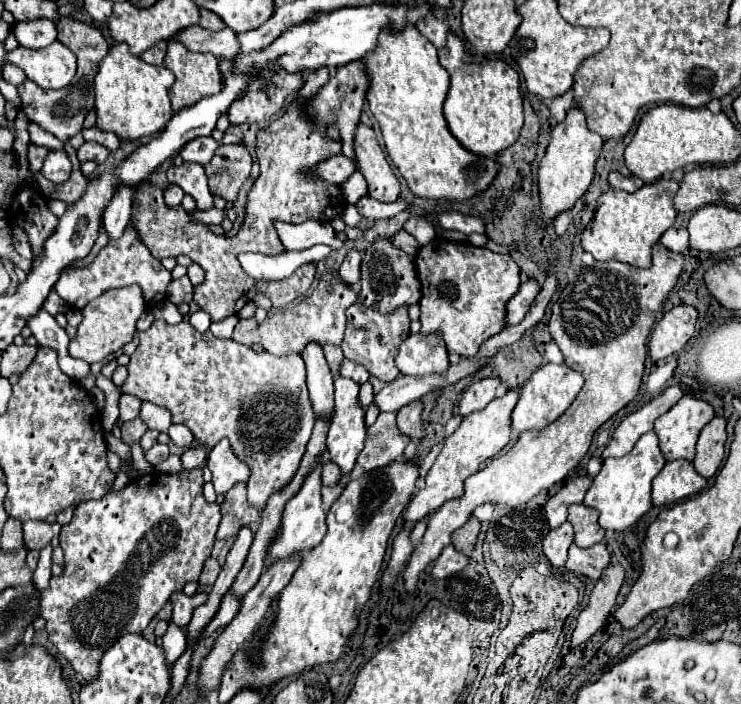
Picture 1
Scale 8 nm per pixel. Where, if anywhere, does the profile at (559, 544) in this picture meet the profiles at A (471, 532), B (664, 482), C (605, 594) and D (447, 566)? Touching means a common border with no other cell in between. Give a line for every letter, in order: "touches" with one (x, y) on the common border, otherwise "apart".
A: apart
B: apart
C: apart
D: apart

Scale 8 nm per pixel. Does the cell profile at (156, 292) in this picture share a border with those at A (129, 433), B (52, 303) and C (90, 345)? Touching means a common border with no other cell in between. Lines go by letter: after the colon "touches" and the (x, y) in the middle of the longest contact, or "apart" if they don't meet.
A: apart
B: touches (61, 297)
C: touches (119, 287)

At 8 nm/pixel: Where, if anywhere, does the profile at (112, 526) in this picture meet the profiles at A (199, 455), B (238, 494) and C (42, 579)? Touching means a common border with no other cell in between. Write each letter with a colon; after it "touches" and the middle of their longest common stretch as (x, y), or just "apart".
A: touches (192, 469)
B: touches (219, 522)
C: touches (47, 585)

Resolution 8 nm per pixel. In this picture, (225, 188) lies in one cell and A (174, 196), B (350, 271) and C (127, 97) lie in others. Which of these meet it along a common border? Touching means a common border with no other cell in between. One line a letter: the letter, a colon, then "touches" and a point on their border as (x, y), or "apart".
A: apart
B: apart
C: apart

